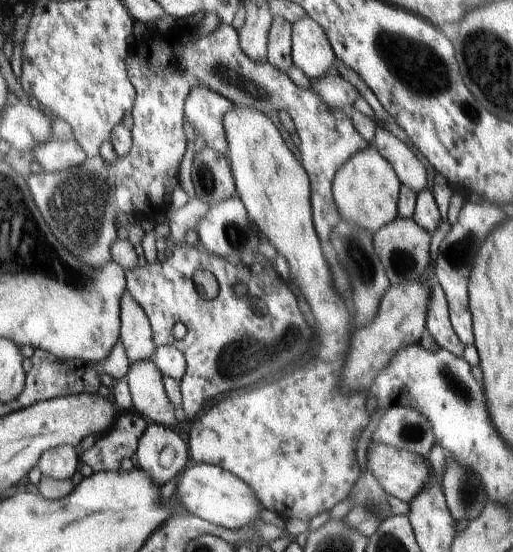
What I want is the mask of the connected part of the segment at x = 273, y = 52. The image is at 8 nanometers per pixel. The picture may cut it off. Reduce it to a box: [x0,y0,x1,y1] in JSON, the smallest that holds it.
[267,17,294,72]

